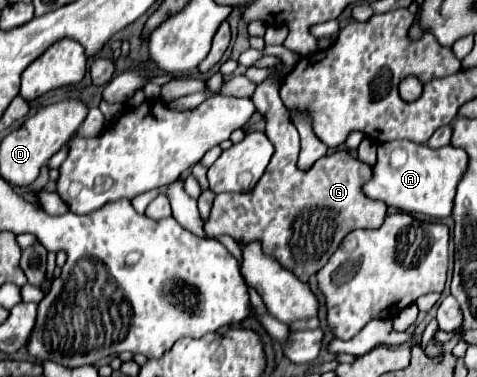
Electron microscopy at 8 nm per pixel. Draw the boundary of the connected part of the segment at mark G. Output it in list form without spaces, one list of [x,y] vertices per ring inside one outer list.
[[[278,63],[274,67],[274,73],[268,75],[262,83],[258,83],[256,91],[252,95],[256,111],[266,121],[266,131],[264,133],[268,135],[268,139],[274,143],[274,149],[276,149],[274,155],[272,155],[272,161],[270,161],[266,173],[264,173],[264,177],[254,187],[254,191],[216,195],[214,207],[212,207],[210,217],[206,221],[206,233],[208,233],[208,237],[230,235],[232,239],[242,241],[242,243],[260,241],[264,253],[274,255],[278,259],[278,263],[284,265],[288,271],[292,271],[300,281],[308,281],[310,275],[318,273],[320,267],[324,267],[328,263],[332,253],[338,249],[338,245],[342,243],[342,239],[350,231],[380,227],[384,223],[384,217],[386,217],[386,205],[380,203],[380,201],[372,201],[372,199],[362,195],[362,185],[364,185],[364,181],[368,181],[368,177],[372,177],[372,167],[358,161],[356,157],[352,157],[346,149],[338,149],[338,151],[322,157],[322,161],[318,161],[306,173],[302,173],[296,167],[298,131],[296,131],[294,123],[290,121],[288,111],[282,105],[280,95],[278,95],[278,83],[280,83],[282,77],[284,77],[284,71],[282,71],[282,65]]]

